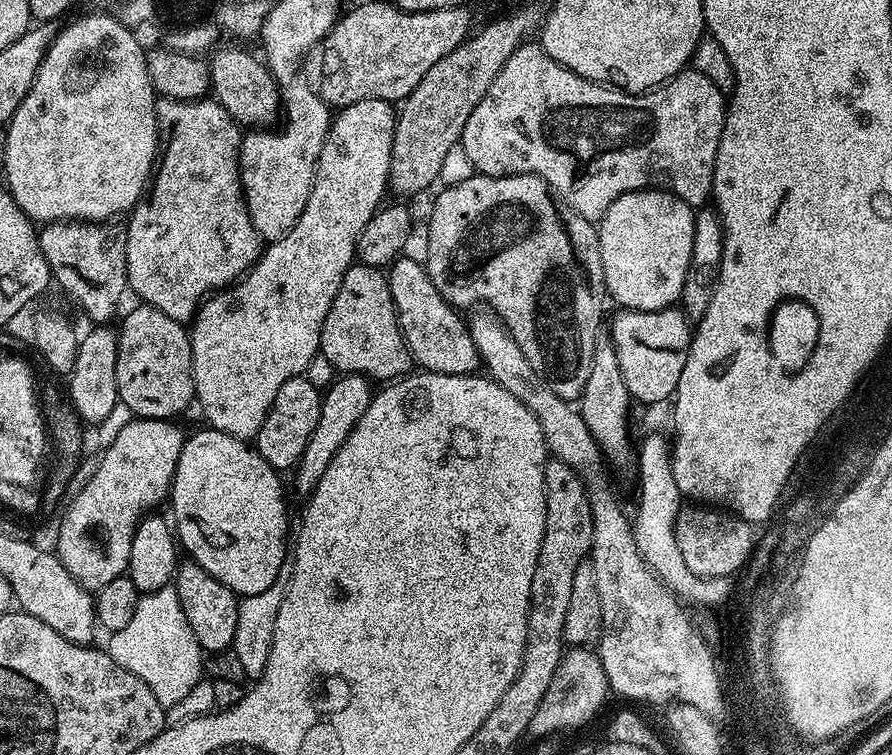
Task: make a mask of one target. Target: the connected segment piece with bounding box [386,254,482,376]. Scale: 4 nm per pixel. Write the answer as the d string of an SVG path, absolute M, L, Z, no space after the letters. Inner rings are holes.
M404 254L392 261L386 275L396 317L413 361L423 371L434 374L471 376L479 373L482 365L478 346L474 346L474 338L470 338L465 317L438 294L434 282L430 282L427 267Z

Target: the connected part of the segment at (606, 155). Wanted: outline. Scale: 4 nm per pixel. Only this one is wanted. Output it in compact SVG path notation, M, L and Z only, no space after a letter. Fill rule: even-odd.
M525 42L510 54L482 102L474 106L474 114L466 118L462 143L479 175L541 176L571 211L598 222L610 210L614 198L640 188L672 192L693 210L707 205L725 111L726 93L706 74L685 70L651 92L633 94L582 78L554 62L539 43Z

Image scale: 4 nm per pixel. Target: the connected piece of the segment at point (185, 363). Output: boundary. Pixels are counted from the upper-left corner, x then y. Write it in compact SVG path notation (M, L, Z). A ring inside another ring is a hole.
M141 303L140 308L132 308L124 316L124 321L118 324L118 366L116 367L116 377L118 378L118 394L120 395L119 403L124 404L132 412L133 417L143 418L146 420L166 420L176 418L179 412L184 412L196 399L196 387L194 386L194 374L192 373L192 337L189 329L178 323L174 318L162 314L162 310L152 308L148 304Z

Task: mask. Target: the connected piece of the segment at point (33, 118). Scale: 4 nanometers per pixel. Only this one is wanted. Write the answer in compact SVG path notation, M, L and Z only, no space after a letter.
M92 12L89 16L82 17L81 20L71 20L69 19L63 25L65 28L61 27L55 38L52 39L48 53L44 55L44 61L36 71L36 77L30 86L28 96L22 98L22 106L18 106L18 110L6 125L8 133L2 136L2 143L6 146L6 154L2 157L5 180L3 183L6 185L8 193L14 198L14 202L18 202L20 209L33 222L39 222L41 225L51 224L58 220L112 222L120 218L120 215L123 217L125 214L131 213L132 209L136 207L132 196L142 196L145 191L140 185L140 175L134 174L134 168L132 172L132 160L139 161L141 157L156 152L158 148L158 145L152 141L152 132L158 127L156 122L158 93L150 82L145 45L140 45L139 38L122 21L115 20L114 17L107 16L104 12Z

